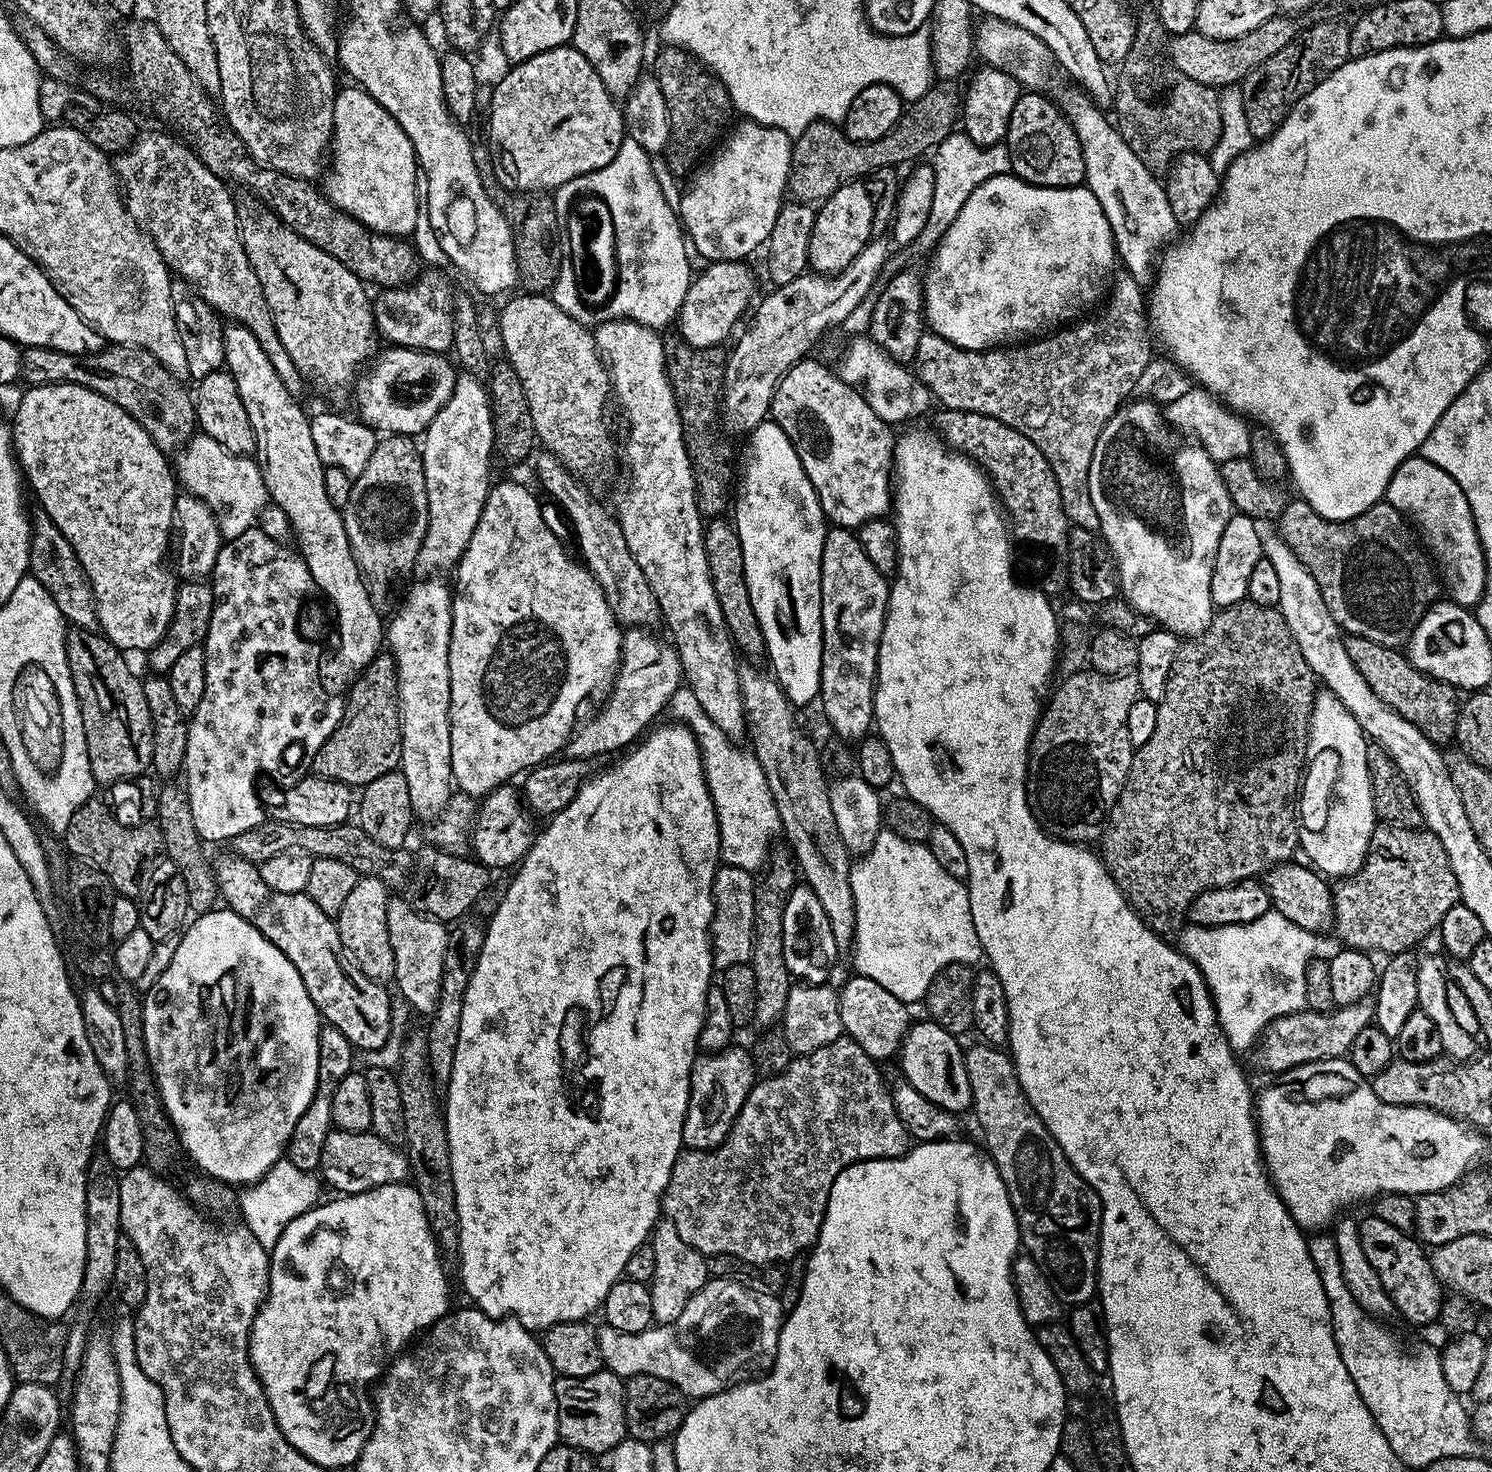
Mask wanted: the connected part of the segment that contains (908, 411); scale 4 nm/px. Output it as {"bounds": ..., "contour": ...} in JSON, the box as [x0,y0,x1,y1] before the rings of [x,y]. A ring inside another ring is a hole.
{"bounds":[838,335,934,426],"contour":[[[867,335],[856,336],[848,344],[844,357],[840,360],[838,375],[842,382],[850,385],[860,392],[874,413],[882,422],[897,426],[903,420],[910,420],[914,416],[920,416],[931,404],[934,397],[928,385],[916,377],[911,367],[897,364]]]}

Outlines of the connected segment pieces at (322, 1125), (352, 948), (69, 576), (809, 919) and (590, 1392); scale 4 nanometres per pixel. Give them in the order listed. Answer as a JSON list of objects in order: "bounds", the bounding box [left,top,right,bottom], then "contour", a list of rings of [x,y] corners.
[{"bounds":[286,1026,354,1173],"contour":[[[331,1026],[320,1029],[320,1041],[318,1042],[318,1086],[310,1106],[306,1106],[306,1114],[298,1118],[298,1126],[294,1126],[294,1134],[290,1134],[286,1149],[286,1158],[298,1166],[298,1170],[315,1173],[322,1162],[322,1146],[326,1146],[326,1138],[333,1132],[332,1115],[330,1109],[334,1102],[334,1090],[346,1074],[354,1071],[352,1064],[354,1049],[352,1043],[342,1034],[342,1030]]]},{"bounds":[336,876,396,982],"contour":[[[360,876],[357,879],[354,890],[350,890],[350,895],[346,897],[346,902],[342,906],[342,910],[336,917],[336,929],[342,938],[342,946],[344,951],[352,958],[352,963],[358,966],[358,970],[362,970],[362,974],[366,974],[366,978],[371,980],[379,980],[388,982],[396,975],[394,970],[394,946],[390,946],[390,934],[386,930],[386,906],[390,899],[389,885],[384,884],[374,876]]]},{"bounds":[30,510,100,629],"contour":[[[36,510],[30,516],[32,522],[32,545],[30,546],[30,574],[46,590],[50,590],[50,598],[58,606],[65,621],[74,628],[99,629],[100,619],[96,613],[96,595],[92,592],[90,582],[86,578],[86,570],[82,570],[82,562],[74,554],[74,546],[66,542],[66,534],[54,526],[50,514],[43,510]]]},{"bounds":[783,884,840,985],"contour":[[[805,884],[792,889],[785,904],[783,924],[783,961],[792,978],[799,983],[822,985],[827,983],[840,949],[833,936],[832,924],[825,908],[813,890]]]},{"bounds":[556,1370,628,1454],"contour":[[[607,1370],[589,1376],[561,1376],[556,1382],[556,1430],[559,1439],[589,1454],[611,1453],[628,1436],[624,1380]]]}]

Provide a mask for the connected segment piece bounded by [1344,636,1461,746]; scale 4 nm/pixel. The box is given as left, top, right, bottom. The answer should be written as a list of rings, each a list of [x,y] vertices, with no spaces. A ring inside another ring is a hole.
[[[1348,636],[1344,645],[1346,654],[1350,654],[1350,662],[1354,662],[1358,674],[1362,674],[1366,682],[1370,682],[1370,690],[1374,690],[1374,694],[1386,706],[1402,714],[1406,722],[1414,722],[1414,726],[1418,726],[1418,730],[1422,730],[1422,734],[1438,746],[1443,745],[1443,740],[1451,741],[1455,737],[1461,701],[1456,700],[1458,692],[1451,684],[1444,684],[1433,676],[1418,671],[1399,648],[1378,646],[1378,642],[1370,642],[1357,636]]]

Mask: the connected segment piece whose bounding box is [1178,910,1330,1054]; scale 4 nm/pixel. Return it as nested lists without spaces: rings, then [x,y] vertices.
[[[1274,910],[1262,914],[1262,918],[1254,918],[1254,922],[1245,924],[1217,928],[1188,926],[1179,933],[1178,939],[1180,939],[1179,951],[1194,962],[1194,966],[1208,983],[1208,993],[1216,1003],[1216,1017],[1220,1029],[1224,1031],[1232,1051],[1237,1054],[1243,1054],[1247,1048],[1255,1049],[1264,1029],[1272,1021],[1305,1011],[1308,963],[1313,958],[1327,957],[1330,952],[1330,948],[1320,944],[1321,937],[1317,933],[1307,932],[1294,926],[1290,918],[1282,918],[1282,914]]]

